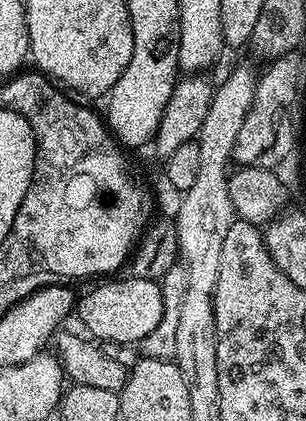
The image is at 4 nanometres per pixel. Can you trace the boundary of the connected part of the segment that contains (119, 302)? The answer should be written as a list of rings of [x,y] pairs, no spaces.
[[[120,278],[97,283],[100,284],[97,288],[90,289],[85,296],[81,295],[78,300],[78,316],[80,312],[80,320],[85,328],[83,331],[89,337],[117,346],[132,343],[135,345],[144,340],[146,334],[150,334],[150,330],[158,326],[158,322],[162,322],[162,310],[164,309],[162,287],[157,281],[146,278],[116,279]]]

